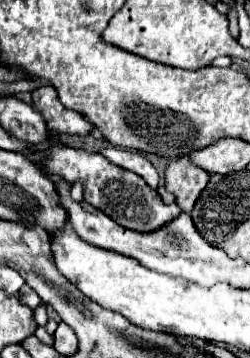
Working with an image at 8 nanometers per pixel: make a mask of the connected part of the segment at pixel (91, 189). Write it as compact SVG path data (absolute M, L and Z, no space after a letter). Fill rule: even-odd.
M58 133L48 135L46 143L48 143L48 147L40 149L42 151L42 169L46 173L50 173L52 177L64 179L70 185L82 183L84 201L94 205L96 209L104 211L108 217L112 217L122 227L138 229L138 231L154 231L154 227L162 227L162 223L174 219L174 215L180 213L176 203L164 205L160 195L156 191L152 191L140 175L134 175L132 171L116 167L102 153L88 153L84 149L68 147L60 141Z

